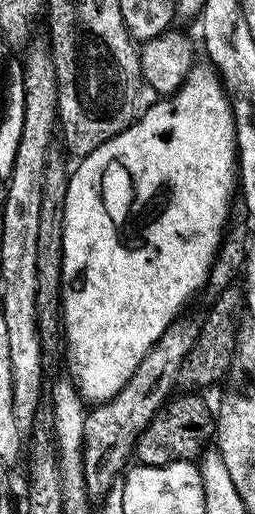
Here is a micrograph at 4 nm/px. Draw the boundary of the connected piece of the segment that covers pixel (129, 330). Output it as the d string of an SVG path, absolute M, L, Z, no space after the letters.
M194 65L184 85L168 97L161 97L147 113L134 118L126 131L121 131L111 141L99 145L95 153L84 156L76 168L72 168L67 185L67 205L63 213L63 261L61 262L61 291L59 315L63 320L63 339L69 350L69 371L71 382L82 399L96 405L113 399L135 373L143 357L159 341L160 335L182 314L181 306L192 297L193 291L206 286L209 271L218 259L222 242L230 226L229 202L235 199L235 188L239 183L237 170L237 134L233 107L225 93L225 84L212 66Z

